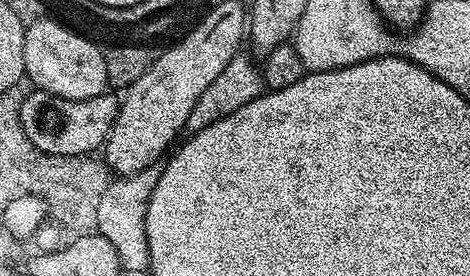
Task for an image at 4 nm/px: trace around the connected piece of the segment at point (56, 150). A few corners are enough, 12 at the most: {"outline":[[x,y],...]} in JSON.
{"outline":[[30,91],[20,121],[48,155],[101,150],[119,102]]}

